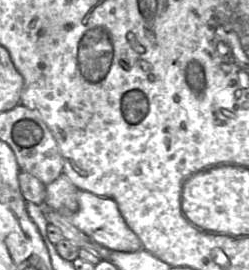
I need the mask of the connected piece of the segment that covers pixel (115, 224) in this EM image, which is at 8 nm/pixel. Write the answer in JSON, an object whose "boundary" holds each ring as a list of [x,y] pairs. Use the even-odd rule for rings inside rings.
{"boundary":[[[78,190],[79,209],[70,215],[61,214],[79,230],[91,237],[98,244],[110,251],[136,252],[142,250],[143,244],[138,236],[127,226],[116,202],[111,198],[94,195]]]}

